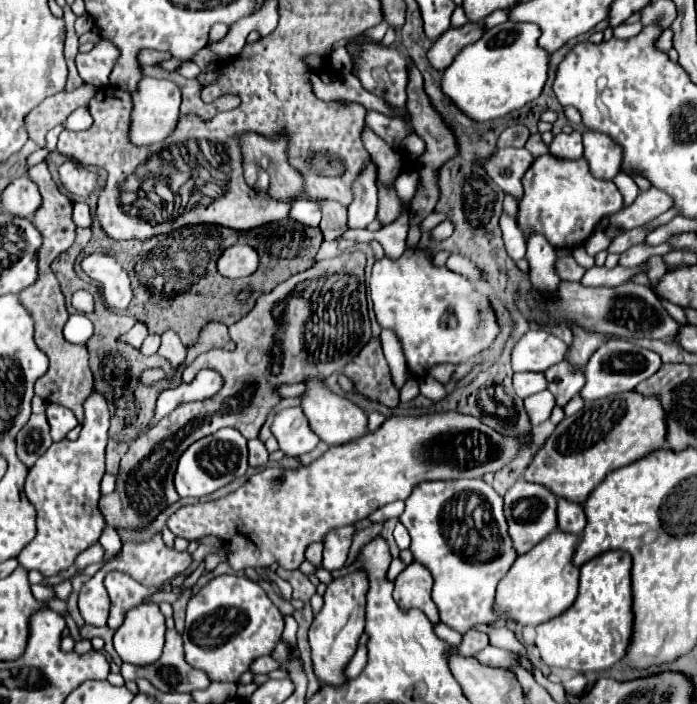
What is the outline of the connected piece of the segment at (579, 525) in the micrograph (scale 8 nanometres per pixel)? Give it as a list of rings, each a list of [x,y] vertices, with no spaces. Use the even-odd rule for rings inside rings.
[[[558,499],[558,529],[580,535],[584,527],[586,527],[586,515],[582,503]]]

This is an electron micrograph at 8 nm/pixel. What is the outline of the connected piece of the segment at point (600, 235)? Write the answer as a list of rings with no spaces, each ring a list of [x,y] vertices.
[[[598,228],[585,241],[585,249],[587,254],[595,257],[597,253],[606,250],[611,241],[612,239],[610,239],[601,228]]]

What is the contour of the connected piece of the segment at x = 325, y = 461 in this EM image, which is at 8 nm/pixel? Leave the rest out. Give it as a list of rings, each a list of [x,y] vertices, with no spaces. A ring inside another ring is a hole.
[[[456,411],[420,417],[390,415],[378,431],[352,443],[330,447],[310,465],[302,465],[296,469],[282,469],[276,465],[264,467],[256,475],[248,477],[248,481],[242,487],[238,487],[234,493],[228,493],[226,497],[206,503],[184,505],[170,515],[166,525],[174,535],[184,539],[202,539],[208,535],[218,537],[226,549],[228,563],[234,571],[244,571],[248,567],[262,569],[270,567],[272,563],[278,563],[284,569],[296,569],[304,561],[306,547],[314,541],[324,541],[324,535],[330,529],[362,521],[372,511],[392,501],[406,501],[418,483],[448,479],[480,479],[484,473],[494,473],[502,469],[506,463],[510,463],[518,449],[520,443],[514,437],[500,435],[498,431],[486,427],[472,415],[462,415]],[[234,537],[244,537],[250,545],[244,545],[244,541],[234,541]]]

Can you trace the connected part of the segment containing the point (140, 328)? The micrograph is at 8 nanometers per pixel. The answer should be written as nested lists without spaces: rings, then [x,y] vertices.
[[[136,323],[136,325],[134,325],[134,327],[132,327],[128,333],[123,335],[120,339],[121,341],[130,343],[130,345],[134,345],[136,349],[139,349],[144,339],[146,339],[146,335],[148,335],[146,325],[144,325],[144,323]]]

